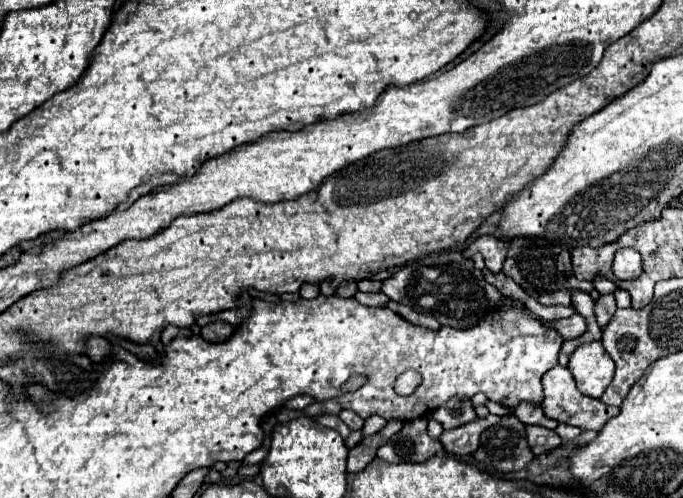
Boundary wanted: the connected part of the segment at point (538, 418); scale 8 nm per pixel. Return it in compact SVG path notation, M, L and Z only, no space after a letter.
M522 402L522 404L514 410L514 416L516 416L518 420L522 420L524 424L534 424L534 426L544 426L544 428L548 426L548 428L552 428L552 430L558 426L554 420L546 418L540 408L530 406L528 402Z

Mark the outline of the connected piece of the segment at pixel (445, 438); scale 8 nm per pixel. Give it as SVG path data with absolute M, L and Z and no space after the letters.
M488 414L486 418L477 418L472 420L470 424L464 424L464 426L454 428L454 430L442 432L440 442L446 448L446 452L450 452L450 454L456 454L456 456L472 454L480 446L482 432L492 425L498 424L501 419L502 417L493 414Z

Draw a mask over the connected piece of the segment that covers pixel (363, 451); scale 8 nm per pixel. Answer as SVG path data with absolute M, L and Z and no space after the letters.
M390 420L386 422L386 426L372 434L372 436L364 436L350 452L348 452L348 472L362 472L362 468L366 468L370 464L370 460L376 458L376 450L388 442L388 438L392 434L396 434L402 428L400 420Z

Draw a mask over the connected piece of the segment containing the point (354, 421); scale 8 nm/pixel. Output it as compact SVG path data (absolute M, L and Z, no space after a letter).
M342 410L338 416L342 418L342 422L344 422L350 430L362 430L364 420L362 420L356 412L352 412L352 410Z

